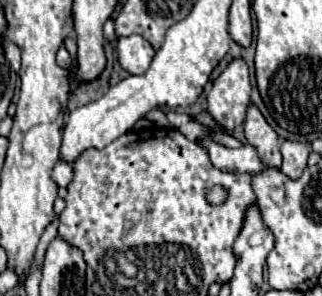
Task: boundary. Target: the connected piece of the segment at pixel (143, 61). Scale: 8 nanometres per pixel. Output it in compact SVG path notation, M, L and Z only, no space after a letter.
M131 35L131 37L117 39L115 51L117 51L119 65L129 75L145 73L149 69L149 63L151 63L153 55L155 55L153 47L141 35Z

